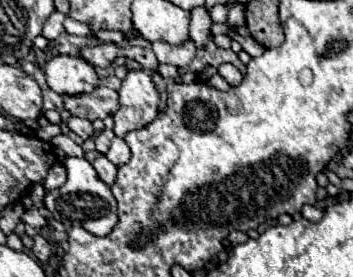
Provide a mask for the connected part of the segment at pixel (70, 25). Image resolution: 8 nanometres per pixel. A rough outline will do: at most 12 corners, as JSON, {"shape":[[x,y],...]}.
{"shape":[[64,20],[64,30],[74,36],[96,36],[96,30],[82,22]]}

